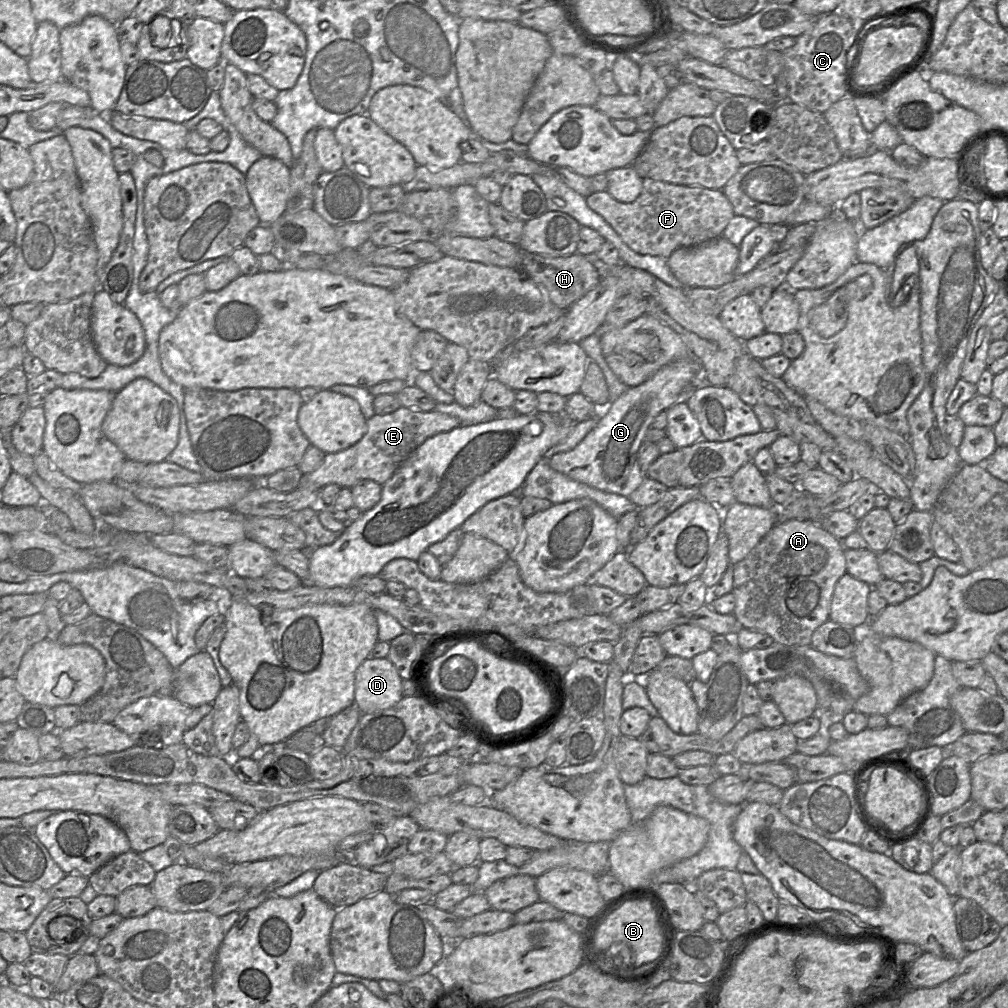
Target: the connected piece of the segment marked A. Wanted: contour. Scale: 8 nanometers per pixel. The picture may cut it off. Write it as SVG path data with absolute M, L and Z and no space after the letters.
M779 521L740 562L733 565L734 616L742 628L769 635L787 646L811 644L813 632L829 620L830 604L838 580L847 573L842 542L813 521Z

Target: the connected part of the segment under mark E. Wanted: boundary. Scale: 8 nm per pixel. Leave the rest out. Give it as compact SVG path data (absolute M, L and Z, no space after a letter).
M400 407L390 414L375 414L367 420L367 432L360 441L343 451L326 454L322 464L313 472L305 474L297 488L320 491L329 484L351 488L366 479L383 485L404 460L428 438L460 425L461 422L456 417L437 411L423 412Z

